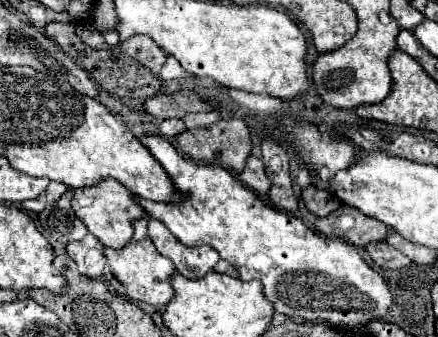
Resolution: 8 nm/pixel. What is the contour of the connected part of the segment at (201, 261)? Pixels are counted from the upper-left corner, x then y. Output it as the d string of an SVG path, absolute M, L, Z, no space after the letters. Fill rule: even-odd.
M149 218L149 236L153 238L159 254L167 256L179 274L185 278L203 278L219 260L219 254L211 246L185 246L181 244L167 228L165 224L157 222L155 218Z

